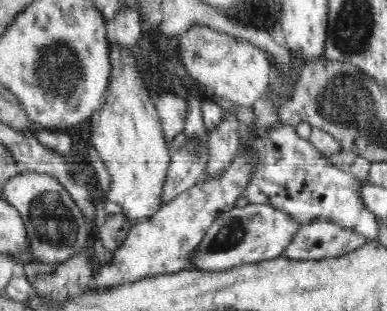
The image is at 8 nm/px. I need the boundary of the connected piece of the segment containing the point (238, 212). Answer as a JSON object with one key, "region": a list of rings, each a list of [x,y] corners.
{"region":[[[248,203],[222,212],[205,231],[191,259],[192,268],[205,272],[223,271],[281,257],[299,228],[297,220],[271,205]]]}

